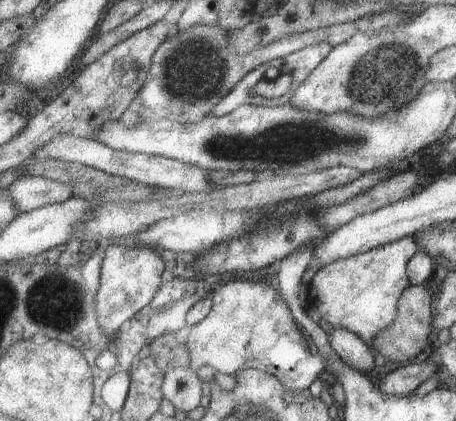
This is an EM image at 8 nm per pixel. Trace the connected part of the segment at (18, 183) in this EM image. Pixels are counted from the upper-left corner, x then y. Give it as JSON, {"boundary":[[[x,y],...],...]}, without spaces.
{"boundary":[[[27,176],[17,179],[7,188],[21,213],[28,213],[47,205],[62,203],[74,195],[72,184],[43,177]]]}

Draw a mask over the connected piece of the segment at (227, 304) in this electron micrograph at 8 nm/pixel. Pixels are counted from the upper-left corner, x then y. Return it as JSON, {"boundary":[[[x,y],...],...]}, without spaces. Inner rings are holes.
{"boundary":[[[233,280],[210,292],[210,301],[212,305],[207,316],[188,328],[184,343],[190,356],[190,367],[194,371],[200,366],[210,366],[213,372],[233,376],[238,370],[257,369],[273,375],[286,389],[294,393],[307,389],[324,370],[324,360],[319,354],[311,355],[309,352],[309,340],[291,316],[280,292],[267,282]]]}

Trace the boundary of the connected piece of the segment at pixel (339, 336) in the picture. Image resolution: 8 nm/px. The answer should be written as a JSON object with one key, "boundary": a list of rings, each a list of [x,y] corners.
{"boundary":[[[333,329],[328,336],[334,353],[349,367],[361,372],[371,372],[376,354],[356,335],[345,329]]]}

